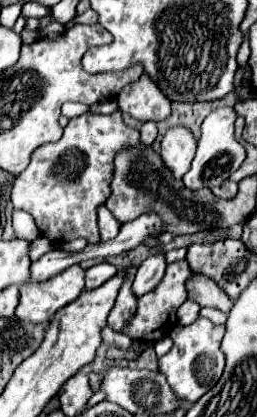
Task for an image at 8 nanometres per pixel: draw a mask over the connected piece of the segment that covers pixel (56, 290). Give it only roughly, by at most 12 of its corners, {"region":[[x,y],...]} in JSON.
{"region":[[79,265],[21,285],[17,317],[47,323],[85,287]]}

